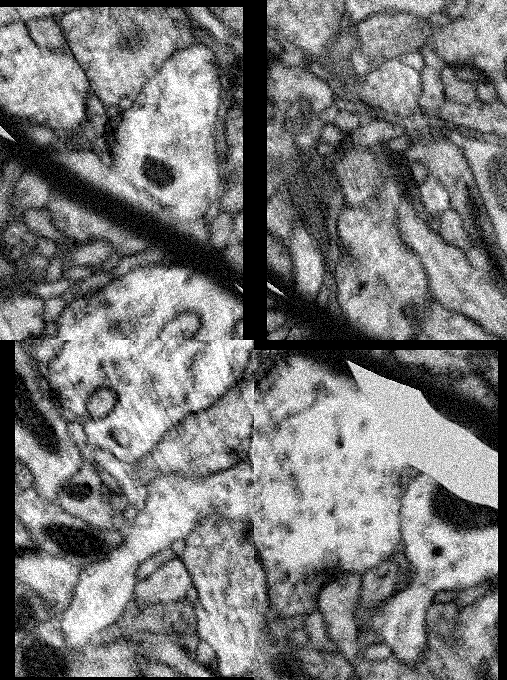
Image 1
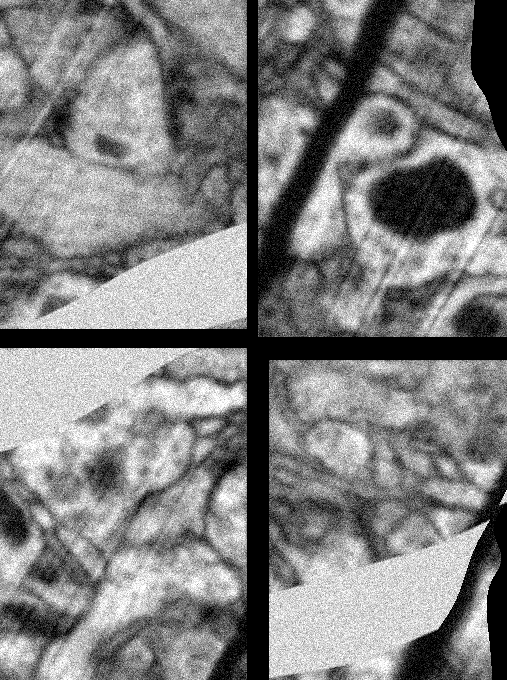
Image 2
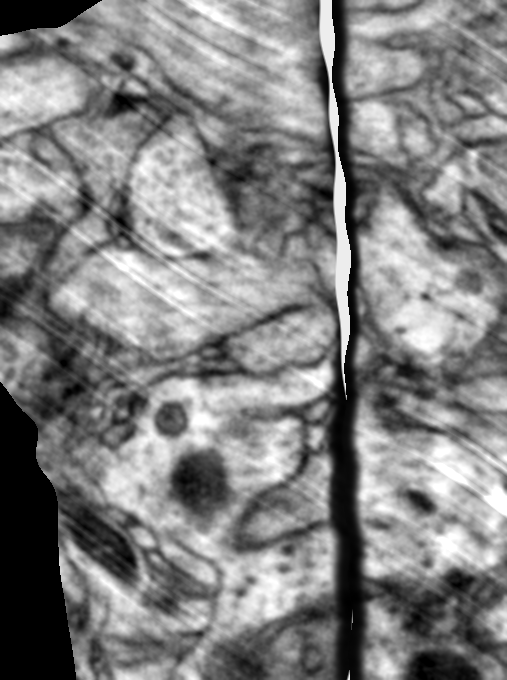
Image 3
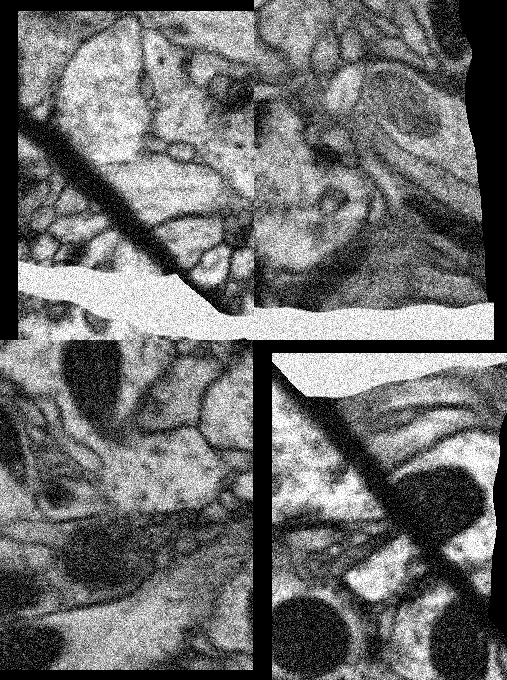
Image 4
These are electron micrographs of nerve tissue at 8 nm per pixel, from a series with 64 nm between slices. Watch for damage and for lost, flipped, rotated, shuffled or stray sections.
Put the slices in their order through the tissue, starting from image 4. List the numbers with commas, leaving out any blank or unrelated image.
4, 3, 2, 1

